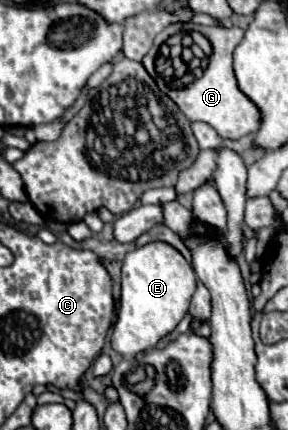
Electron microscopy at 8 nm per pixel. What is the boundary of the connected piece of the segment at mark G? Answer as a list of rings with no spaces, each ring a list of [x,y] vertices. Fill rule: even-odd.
[[[195,25],[197,31],[201,31],[213,45],[213,55],[209,57],[209,67],[203,71],[203,77],[195,79],[189,85],[183,87],[175,87],[173,75],[171,75],[171,67],[167,65],[165,69],[161,65],[157,65],[157,57],[159,57],[159,47],[167,41],[167,29],[155,39],[153,47],[149,49],[149,53],[143,57],[143,65],[149,71],[149,75],[157,81],[159,89],[169,95],[179,109],[187,115],[189,121],[205,121],[209,123],[223,139],[239,139],[243,135],[247,135],[249,131],[257,131],[259,123],[261,123],[261,111],[259,107],[239,89],[237,79],[233,70],[233,52],[235,45],[241,41],[243,37],[243,29],[239,27],[223,27],[223,25],[215,25],[215,27],[203,27],[203,25]]]

